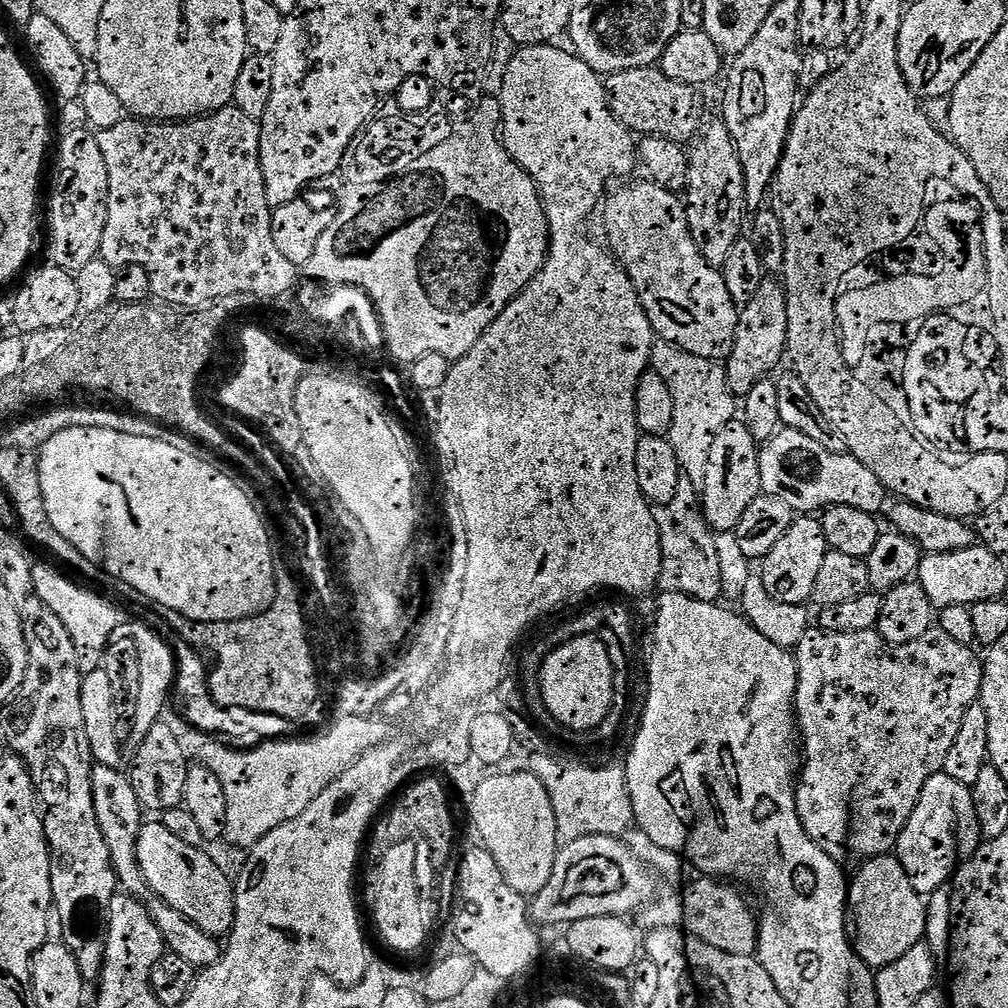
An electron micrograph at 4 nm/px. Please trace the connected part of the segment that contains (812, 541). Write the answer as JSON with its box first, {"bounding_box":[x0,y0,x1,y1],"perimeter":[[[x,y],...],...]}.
{"bounding_box":[762,514,829,605],"perimeter":[[[808,514],[793,519],[790,530],[786,530],[784,537],[774,546],[774,550],[770,550],[770,554],[762,561],[762,579],[766,586],[766,594],[770,594],[774,602],[807,605],[807,600],[813,599],[818,570],[822,570],[822,562],[828,557],[829,551],[824,525],[819,519]]]}

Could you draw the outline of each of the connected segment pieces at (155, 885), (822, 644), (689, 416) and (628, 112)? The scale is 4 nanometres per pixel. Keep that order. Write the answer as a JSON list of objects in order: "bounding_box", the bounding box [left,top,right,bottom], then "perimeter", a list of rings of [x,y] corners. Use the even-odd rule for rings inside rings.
[{"bounding_box":[137,822,238,938],"perimeter":[[[162,822],[145,823],[137,838],[138,866],[153,895],[163,899],[205,935],[224,938],[232,931],[232,923],[236,920],[238,896],[232,893],[227,874],[206,853],[174,838]]]},{"bounding_box":[794,630,984,862],"perimeter":[[[815,630],[816,632],[809,631],[800,640],[799,644],[794,649],[796,658],[796,669],[798,670],[798,686],[796,687],[796,706],[794,709],[794,719],[798,725],[798,736],[802,741],[802,771],[798,777],[796,785],[796,805],[798,806],[798,818],[802,822],[802,826],[806,830],[806,834],[810,839],[818,845],[826,854],[830,854],[830,858],[837,862],[845,862],[851,856],[857,856],[857,861],[863,862],[866,860],[875,860],[877,856],[887,856],[893,851],[898,842],[898,838],[902,834],[902,830],[906,826],[912,811],[916,809],[918,798],[922,794],[922,790],[926,786],[926,782],[930,782],[932,776],[939,776],[944,772],[944,763],[950,754],[950,750],[954,746],[954,742],[958,738],[958,730],[962,726],[962,718],[966,714],[966,710],[972,704],[977,703],[980,699],[980,683],[984,677],[984,669],[982,667],[981,657],[975,656],[973,649],[966,645],[960,645],[958,642],[948,637],[946,633],[941,630],[933,630],[927,632],[922,638],[918,638],[914,642],[910,642],[906,646],[892,647],[891,644],[886,644],[881,638],[879,632],[873,630],[870,632],[826,632],[823,630]]]},{"bounding_box":[651,339,737,486],"perimeter":[[[657,339],[652,346],[651,371],[658,373],[662,382],[670,386],[670,398],[674,398],[674,422],[666,439],[674,446],[681,473],[698,486],[706,478],[706,465],[710,462],[710,450],[714,450],[714,438],[722,434],[726,425],[733,423],[737,397],[733,396],[724,373],[725,365],[715,360],[698,358],[676,344]]]},{"bounding_box":[602,66,702,145],"perimeter":[[[656,66],[614,72],[605,80],[608,81],[603,81],[602,87],[608,96],[610,111],[633,133],[641,137],[670,138],[683,145],[697,139],[702,123],[700,100],[696,97],[697,89],[693,85],[666,78],[666,74]]]}]

